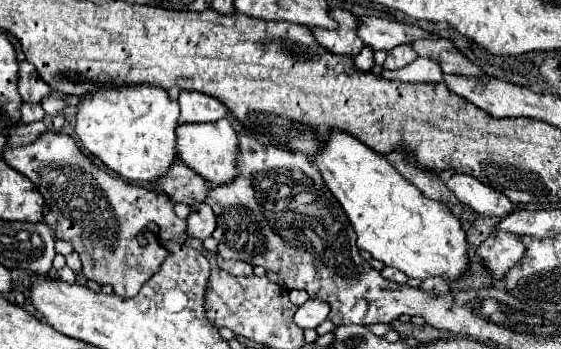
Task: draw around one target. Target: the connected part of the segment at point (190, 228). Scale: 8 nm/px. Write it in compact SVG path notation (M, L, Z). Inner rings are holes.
M199 203L199 205L191 207L189 219L187 219L187 233L191 237L207 239L213 235L215 227L217 227L217 223L215 223L213 209L207 203Z

